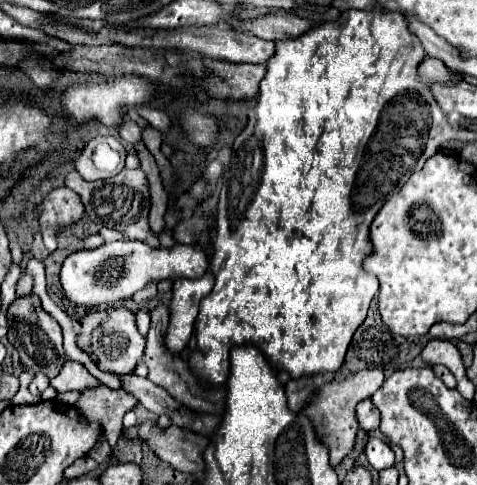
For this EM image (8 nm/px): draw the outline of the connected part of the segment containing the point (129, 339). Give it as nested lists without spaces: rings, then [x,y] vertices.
[[[99,308],[91,310],[81,320],[81,332],[77,336],[77,344],[87,354],[91,354],[91,358],[97,362],[101,370],[113,374],[129,374],[143,356],[145,338],[137,332],[135,316],[127,308]]]

